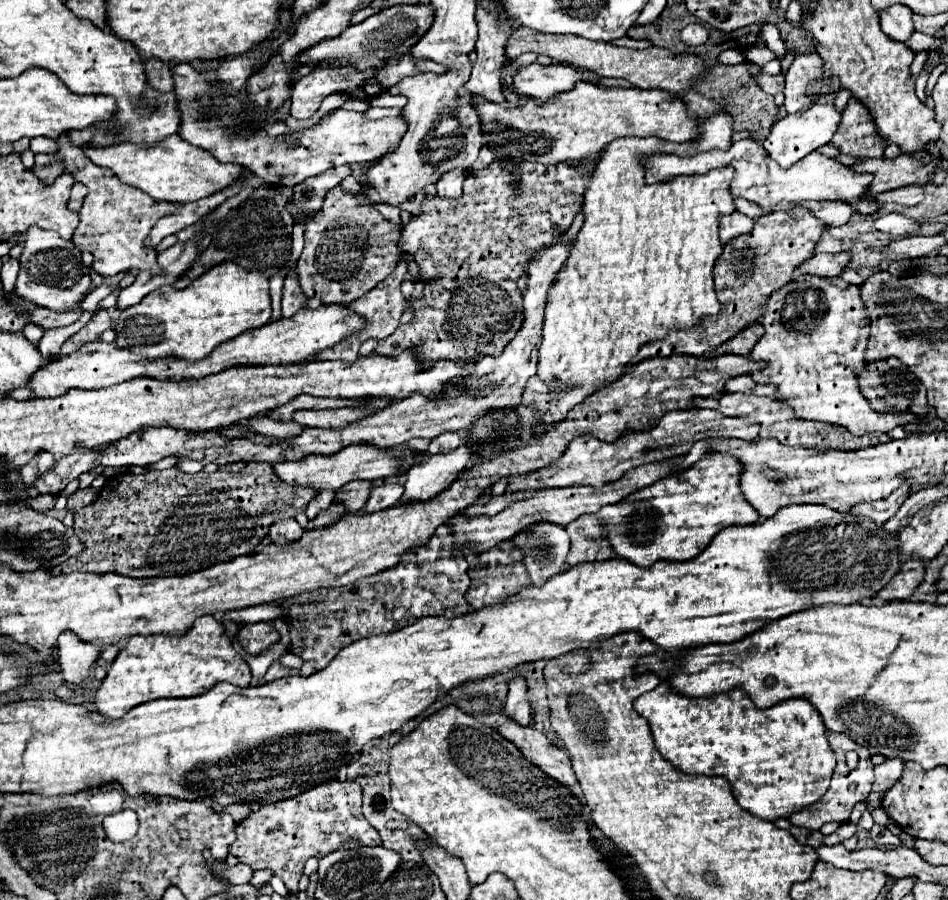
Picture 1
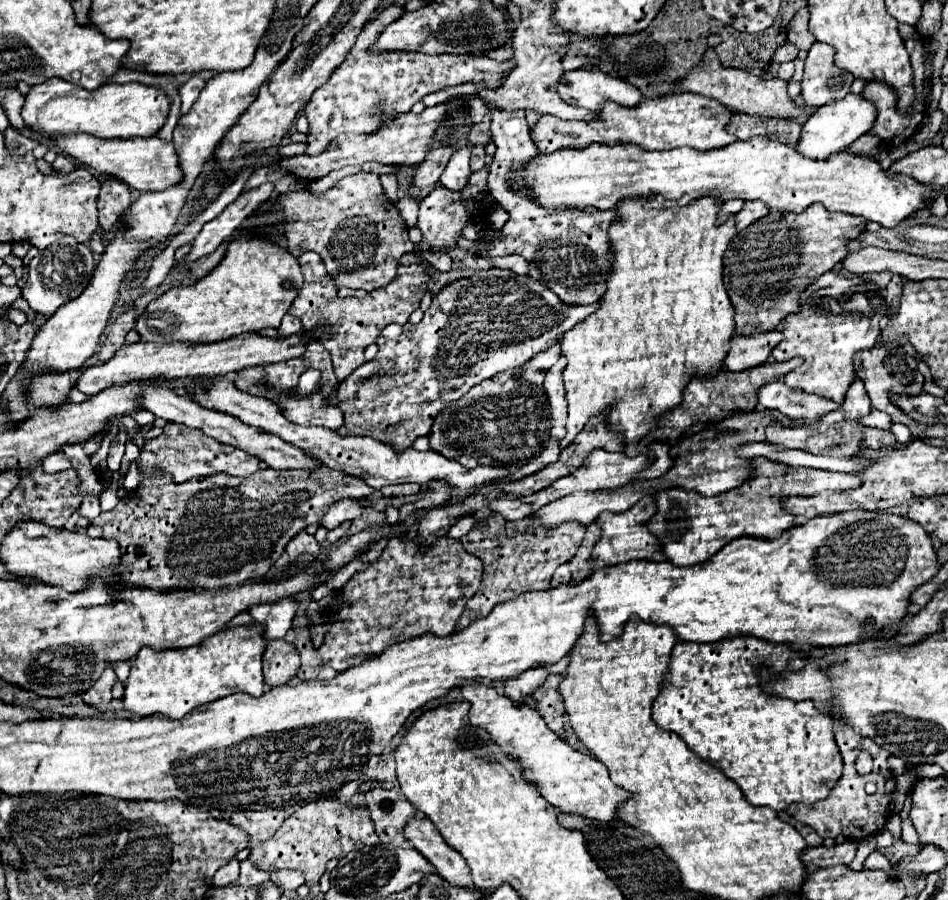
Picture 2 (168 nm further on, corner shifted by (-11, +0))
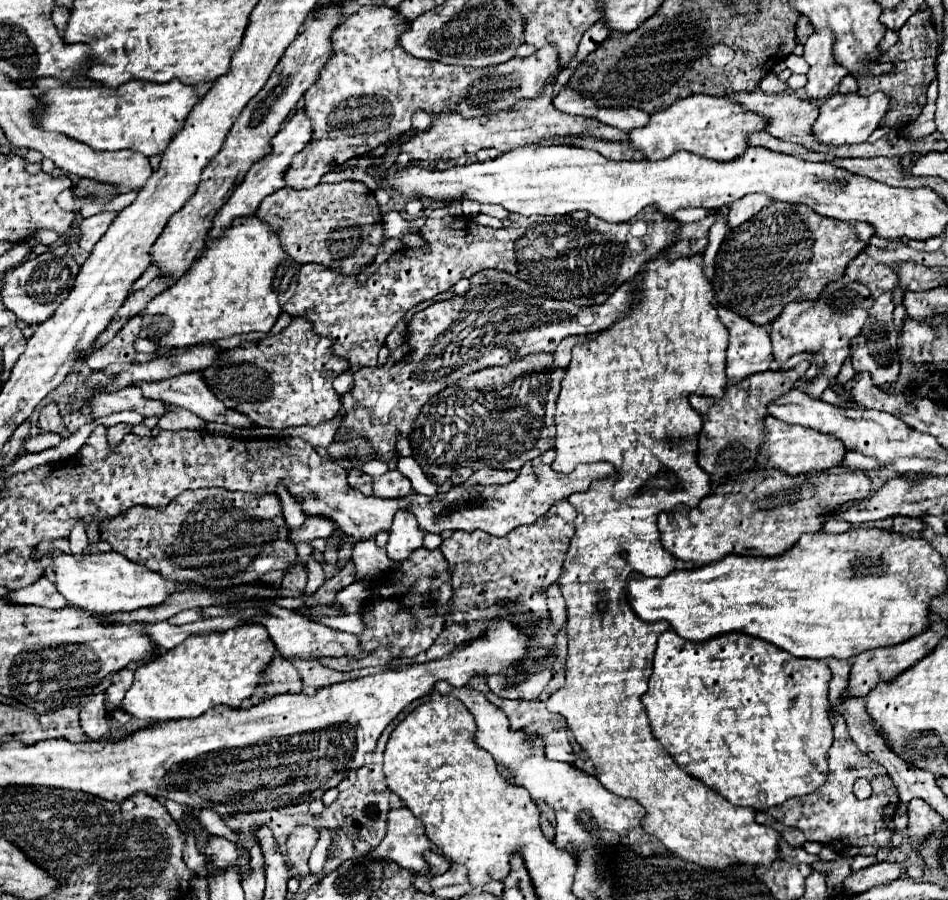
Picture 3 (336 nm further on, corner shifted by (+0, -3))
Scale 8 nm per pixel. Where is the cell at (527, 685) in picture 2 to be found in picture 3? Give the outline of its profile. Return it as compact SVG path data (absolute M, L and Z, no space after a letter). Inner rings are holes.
M559 501L535 523L521 525L503 537L493 537L485 531L455 531L449 539L445 539L441 543L441 551L453 573L453 609L447 615L441 635L429 647L427 659L443 657L445 653L451 653L459 641L469 641L471 637L481 635L487 619L505 617L531 637L529 653L519 663L513 663L505 673L491 675L487 685L503 699L537 699L553 677L547 657L555 647L555 635L547 629L549 609L545 589L559 579L573 535L573 519L575 509L567 501Z

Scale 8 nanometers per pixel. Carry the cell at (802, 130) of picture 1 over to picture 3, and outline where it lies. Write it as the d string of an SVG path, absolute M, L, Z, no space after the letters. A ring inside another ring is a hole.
M835 93L831 99L827 99L827 103L821 105L819 117L813 123L813 137L819 143L831 145L831 147L863 143L879 127L879 121L887 113L887 107L889 107L889 101L883 93L875 93L869 97L859 97L857 93L851 93L851 95Z

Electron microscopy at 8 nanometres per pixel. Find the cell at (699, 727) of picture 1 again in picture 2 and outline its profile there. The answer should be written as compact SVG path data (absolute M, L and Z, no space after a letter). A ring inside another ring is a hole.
M738 636L734 640L720 640L718 644L688 644L680 640L672 648L672 660L660 694L652 704L652 720L662 730L676 732L692 752L720 768L754 806L768 806L780 812L794 802L818 802L828 796L842 774L842 756L834 740L834 718L828 712L818 712L808 700L794 702L764 692L762 678L756 672L760 668L775 673L802 670L804 660L806 654L800 654L790 644L772 644L768 640L754 640L754 636Z

